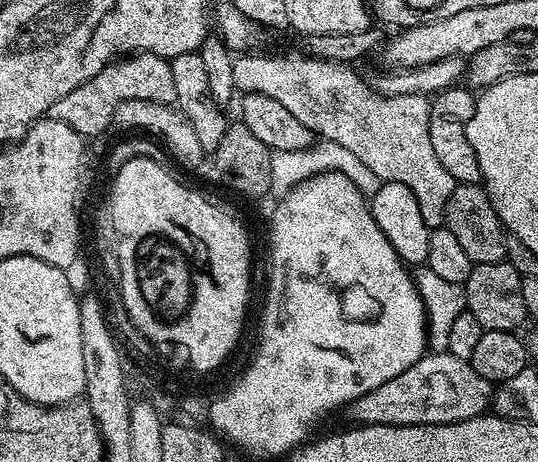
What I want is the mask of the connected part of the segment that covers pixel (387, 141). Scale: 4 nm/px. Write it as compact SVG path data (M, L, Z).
M239 55L233 60L233 83L236 90L240 94L260 93L261 95L269 95L271 99L277 99L277 103L281 103L281 107L286 107L289 112L298 119L300 123L305 123L305 127L309 127L309 131L316 137L325 141L335 141L341 147L345 147L345 151L353 151L353 155L357 155L357 159L361 159L361 163L365 163L365 167L369 167L373 171L373 175L379 177L380 182L392 181L393 183L405 183L405 187L409 187L409 191L413 191L413 195L417 198L417 203L421 206L421 216L425 218L425 223L432 229L440 228L447 220L447 204L449 203L457 182L453 179L453 175L449 175L449 171L445 171L443 166L437 159L437 154L433 151L433 143L429 140L429 111L431 110L430 100L424 94L414 93L413 95L405 95L404 93L381 93L378 88L366 85L357 74L354 73L352 66L347 63L338 61L320 61L307 55L305 59L300 60L295 57L255 57L259 55Z

